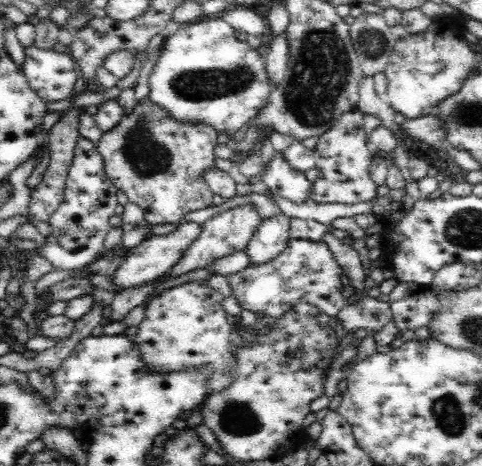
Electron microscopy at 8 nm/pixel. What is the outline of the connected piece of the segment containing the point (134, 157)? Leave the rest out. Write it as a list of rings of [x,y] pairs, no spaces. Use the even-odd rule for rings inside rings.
[[[148,94],[137,100],[132,111],[124,114],[117,125],[101,134],[96,141],[96,150],[103,158],[106,180],[118,189],[119,194],[124,195],[124,200],[143,209],[149,224],[178,223],[190,211],[211,205],[213,193],[201,178],[201,171],[213,166],[213,147],[217,143],[217,134],[217,128],[207,122],[175,120],[165,108],[151,102]]]

